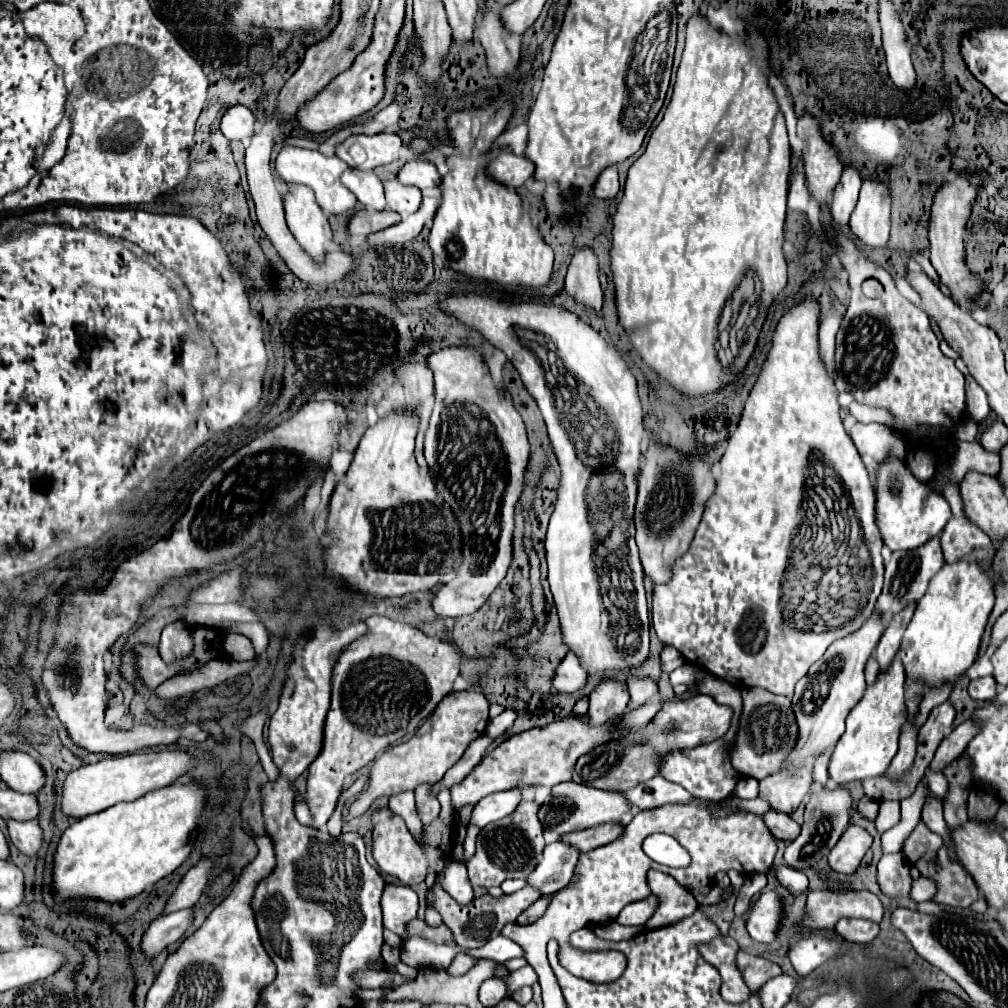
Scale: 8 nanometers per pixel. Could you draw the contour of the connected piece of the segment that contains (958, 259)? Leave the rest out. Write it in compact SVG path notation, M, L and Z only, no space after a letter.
M966 174L962 178L956 178L954 182L944 184L944 188L934 196L932 204L932 224L930 224L930 262L936 268L940 280L950 288L952 298L960 306L968 306L966 296L970 292L982 292L980 282L968 272L968 266L964 262L964 230L970 216L970 206L976 198L976 184L972 180L978 180L976 174Z

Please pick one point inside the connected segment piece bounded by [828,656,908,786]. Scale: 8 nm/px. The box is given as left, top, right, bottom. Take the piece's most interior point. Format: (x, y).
(873, 728)

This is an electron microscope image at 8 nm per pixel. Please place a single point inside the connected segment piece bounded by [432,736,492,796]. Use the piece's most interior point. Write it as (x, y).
(471, 759)

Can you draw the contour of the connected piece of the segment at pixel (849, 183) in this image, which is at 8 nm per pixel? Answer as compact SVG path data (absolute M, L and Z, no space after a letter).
M844 168L844 174L840 178L840 184L834 190L834 200L830 204L832 220L840 228L846 228L848 222L850 222L850 214L854 212L860 186L862 186L860 174L854 168Z

